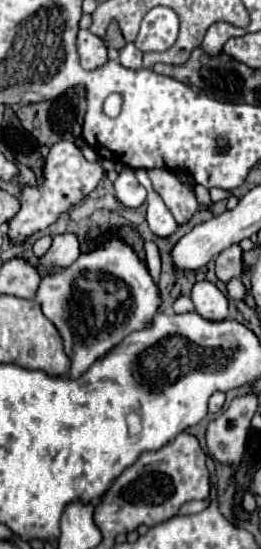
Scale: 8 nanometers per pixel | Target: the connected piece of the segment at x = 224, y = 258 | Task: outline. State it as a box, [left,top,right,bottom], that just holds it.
[216,245,244,283]

